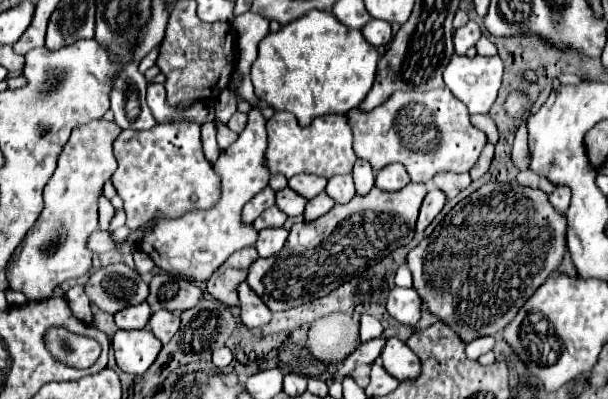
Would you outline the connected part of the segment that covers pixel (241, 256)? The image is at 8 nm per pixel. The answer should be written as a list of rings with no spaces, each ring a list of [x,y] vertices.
[[[249,247],[249,249],[241,249],[239,253],[233,253],[207,281],[207,291],[221,303],[229,305],[229,307],[237,307],[239,305],[239,297],[237,297],[237,287],[241,281],[245,281],[247,277],[247,269],[249,265],[257,259],[257,249]]]

